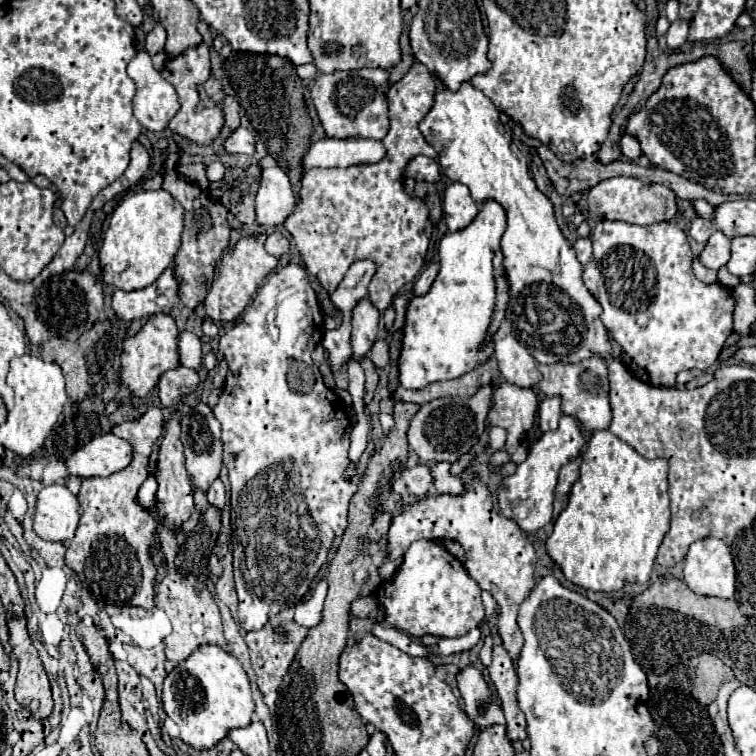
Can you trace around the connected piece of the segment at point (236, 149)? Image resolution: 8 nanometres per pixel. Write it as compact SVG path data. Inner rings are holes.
M237 127L227 139L225 139L225 151L227 153L245 153L253 155L255 153L255 137L249 133L245 127Z

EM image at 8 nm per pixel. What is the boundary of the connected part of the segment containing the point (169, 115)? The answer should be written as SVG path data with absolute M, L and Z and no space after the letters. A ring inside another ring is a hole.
M145 51L133 57L127 73L137 85L137 93L133 99L135 117L139 119L143 129L163 131L179 111L179 99L175 95L175 89L153 67L151 57Z

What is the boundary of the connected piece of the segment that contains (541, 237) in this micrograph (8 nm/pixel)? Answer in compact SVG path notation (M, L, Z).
M469 81L459 91L439 87L433 107L419 123L419 131L437 151L445 177L467 185L473 201L495 199L507 213L501 249L511 293L505 319L511 335L539 363L577 363L591 355L609 357L611 343L599 319L601 305L585 289L581 281L583 267L555 223L553 203L535 187L527 159L501 125L491 99Z

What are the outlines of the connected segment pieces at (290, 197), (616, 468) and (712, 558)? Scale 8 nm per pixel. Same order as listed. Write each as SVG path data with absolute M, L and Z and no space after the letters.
M267 167L261 173L259 191L255 197L257 223L261 227L279 227L293 211L295 193L289 177L281 167Z
M595 431L582 455L579 479L571 487L569 505L557 517L553 533L547 539L547 553L561 565L567 581L593 591L617 591L625 583L647 583L659 551L669 531L669 495L667 495L667 459L645 459L611 431Z
M701 539L689 547L685 555L685 583L699 595L721 599L735 597L737 571L731 549L721 539Z

